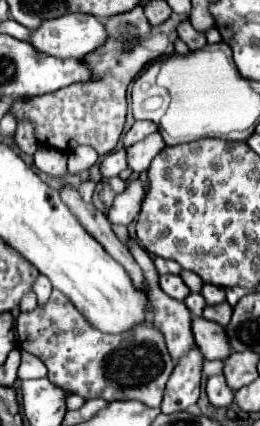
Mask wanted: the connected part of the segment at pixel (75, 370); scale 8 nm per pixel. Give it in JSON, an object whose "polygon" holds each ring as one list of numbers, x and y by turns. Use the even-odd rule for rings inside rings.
{"polygon":[[52,290,46,304,36,306,32,312,18,314,16,334,18,334,18,346,22,350,38,356,40,360,44,358,44,364,48,368,48,380,54,386,66,388,68,394,78,394,84,400,102,396,106,402,138,400,150,408,158,408,162,402,164,384,174,370,174,362,164,344,164,334,152,322,142,322,140,326,132,328,130,332,104,334,104,332,94,330,94,326,78,312,78,308,74,308,70,298,56,290]]}

